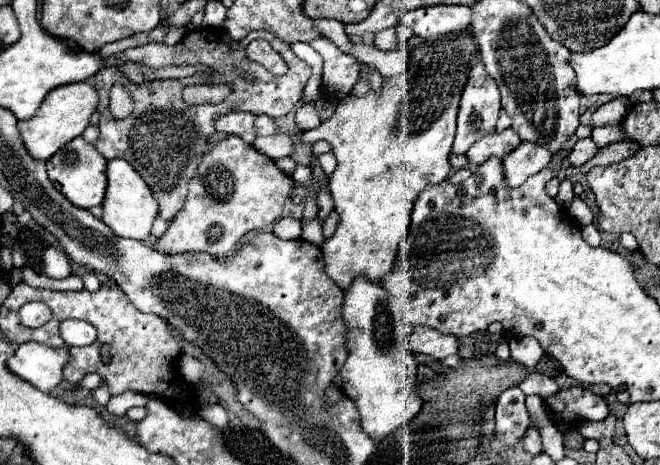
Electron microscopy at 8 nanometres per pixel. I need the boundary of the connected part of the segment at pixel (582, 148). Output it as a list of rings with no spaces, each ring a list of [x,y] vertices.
[[[588,137],[588,139],[580,139],[580,141],[576,141],[572,153],[568,155],[568,161],[570,161],[572,167],[580,167],[580,165],[584,165],[588,159],[592,159],[598,151],[600,151],[600,147],[598,147],[590,137]]]

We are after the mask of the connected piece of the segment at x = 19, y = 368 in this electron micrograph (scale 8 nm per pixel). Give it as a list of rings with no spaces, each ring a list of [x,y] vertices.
[[[30,341],[18,347],[16,355],[8,361],[8,367],[12,373],[32,383],[40,391],[50,393],[64,379],[64,367],[68,361],[68,347],[52,349]]]

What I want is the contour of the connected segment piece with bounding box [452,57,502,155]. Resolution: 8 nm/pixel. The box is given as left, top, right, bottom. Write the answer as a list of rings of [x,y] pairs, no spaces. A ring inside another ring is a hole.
[[[476,57],[468,75],[470,77],[468,77],[468,83],[464,87],[464,95],[462,95],[460,111],[458,111],[458,131],[456,131],[456,139],[452,145],[452,153],[456,153],[456,155],[466,153],[472,147],[472,143],[482,139],[484,135],[490,135],[496,129],[496,119],[498,119],[500,109],[502,109],[500,91],[496,87],[496,81],[484,71],[480,57]]]

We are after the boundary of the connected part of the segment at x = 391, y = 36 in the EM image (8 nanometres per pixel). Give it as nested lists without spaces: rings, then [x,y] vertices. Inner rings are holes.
[[[386,29],[374,35],[374,45],[378,49],[394,49],[398,45],[398,37],[396,37],[396,29]]]

